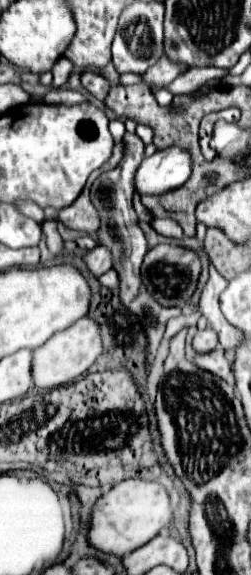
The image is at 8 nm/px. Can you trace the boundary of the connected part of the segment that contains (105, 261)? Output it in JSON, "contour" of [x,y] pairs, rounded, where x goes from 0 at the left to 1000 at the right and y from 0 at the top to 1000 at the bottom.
{"contour":[[[390,426],[375,437],[343,440],[335,447],[335,457],[351,464],[351,471],[382,482],[398,482],[406,475],[422,475],[438,464],[446,464],[446,450],[438,450],[438,437],[422,437],[422,430]]]}

